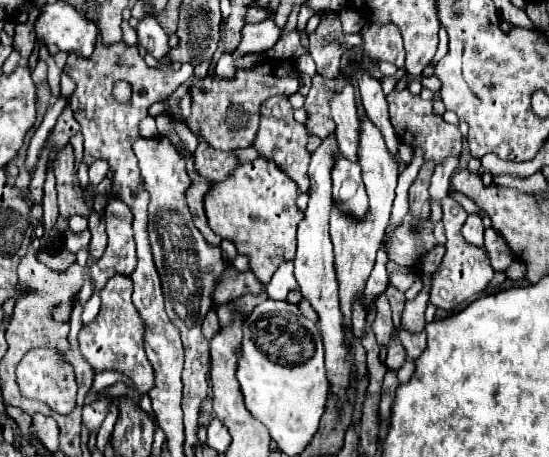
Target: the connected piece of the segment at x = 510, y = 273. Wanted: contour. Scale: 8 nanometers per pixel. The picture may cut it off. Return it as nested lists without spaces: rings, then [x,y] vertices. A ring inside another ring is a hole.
[[[515,260],[505,271],[506,276],[512,281],[524,279],[526,265],[519,260]]]

